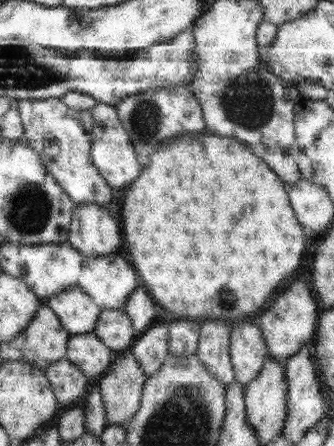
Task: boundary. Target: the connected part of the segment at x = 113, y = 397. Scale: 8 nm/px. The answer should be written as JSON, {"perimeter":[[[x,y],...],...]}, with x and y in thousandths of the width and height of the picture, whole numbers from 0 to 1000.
{"perimeter":[[[386,783],[347,798],[323,832],[290,848],[317,922],[317,953],[368,951],[410,926],[440,848]]]}

